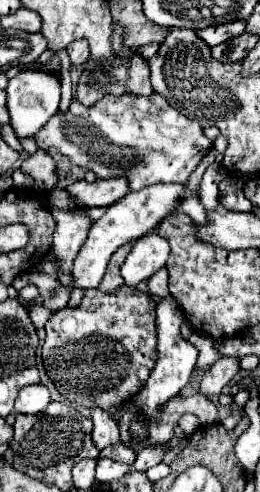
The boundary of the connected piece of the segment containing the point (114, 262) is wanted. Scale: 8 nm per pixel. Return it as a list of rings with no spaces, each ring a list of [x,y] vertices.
[[[124,245],[124,247],[120,247],[120,249],[112,255],[112,259],[110,259],[110,263],[108,263],[108,271],[106,271],[106,275],[104,275],[104,279],[102,279],[100,287],[98,287],[102,293],[114,293],[114,291],[118,291],[118,289],[124,285],[122,275],[120,275],[120,267],[122,267],[126,255],[130,253],[130,247],[132,247],[132,245]]]

